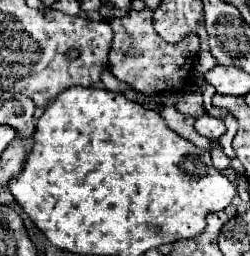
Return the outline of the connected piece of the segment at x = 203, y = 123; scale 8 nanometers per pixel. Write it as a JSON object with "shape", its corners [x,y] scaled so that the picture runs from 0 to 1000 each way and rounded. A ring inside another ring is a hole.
{"shape":[[[816,445],[800,461],[784,461],[784,484],[776,484],[784,516],[824,531],[824,539],[880,539],[896,516],[904,516],[904,492],[888,469],[872,461],[848,461],[840,445]]]}

